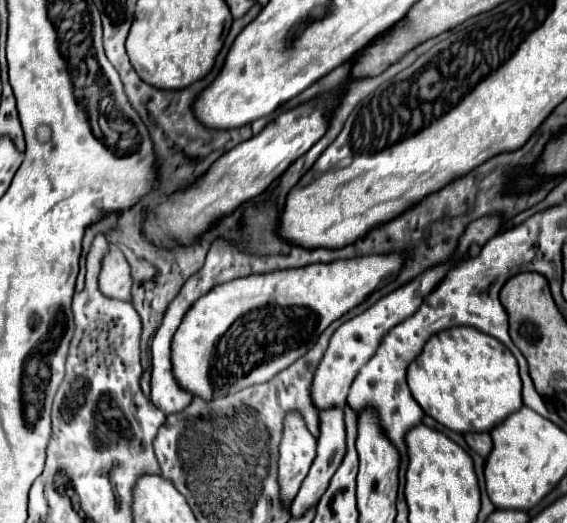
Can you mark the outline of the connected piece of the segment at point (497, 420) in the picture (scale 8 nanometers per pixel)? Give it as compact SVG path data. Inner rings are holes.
M455 326L431 336L407 372L413 398L427 416L453 432L491 432L523 406L515 356L497 338L471 326Z

